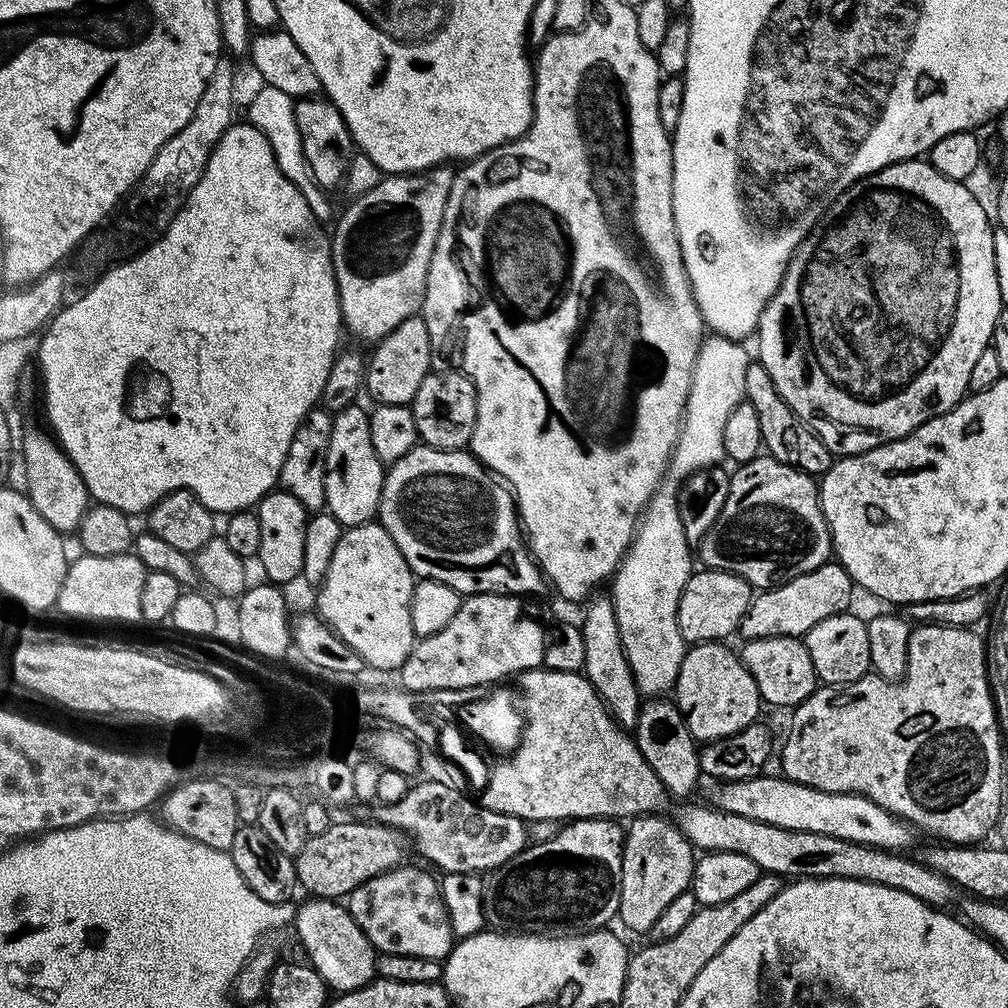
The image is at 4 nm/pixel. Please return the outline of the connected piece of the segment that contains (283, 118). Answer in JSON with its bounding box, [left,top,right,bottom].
[247,84,333,222]

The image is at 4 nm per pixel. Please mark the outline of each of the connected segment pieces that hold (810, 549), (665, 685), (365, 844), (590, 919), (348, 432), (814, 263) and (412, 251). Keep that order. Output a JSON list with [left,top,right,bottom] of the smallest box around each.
[[698,454,833,590],[610,335,750,698],[294,820,405,901],[483,818,624,934],[326,406,386,528],[754,158,1002,457],[330,166,454,342]]

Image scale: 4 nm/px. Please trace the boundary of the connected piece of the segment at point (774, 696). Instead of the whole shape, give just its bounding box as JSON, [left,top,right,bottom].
[738,636,818,710]

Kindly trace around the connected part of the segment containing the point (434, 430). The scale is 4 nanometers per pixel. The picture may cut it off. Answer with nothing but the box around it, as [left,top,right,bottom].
[410,370,478,452]

